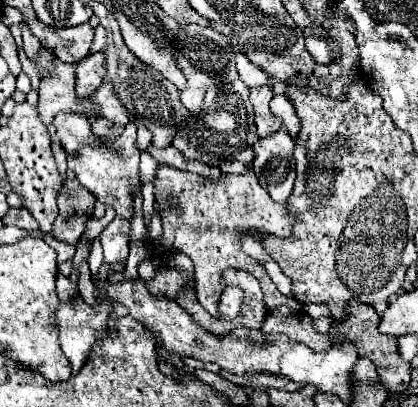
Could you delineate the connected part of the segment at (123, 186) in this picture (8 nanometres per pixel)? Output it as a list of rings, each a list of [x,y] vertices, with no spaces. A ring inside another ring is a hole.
[[[59,112],[53,119],[57,137],[67,153],[67,167],[75,173],[79,183],[87,187],[105,207],[115,209],[115,221],[107,225],[101,233],[101,245],[103,248],[104,262],[126,261],[129,254],[129,223],[135,213],[133,189],[141,189],[139,181],[139,155],[137,149],[137,127],[135,123],[127,123],[125,131],[119,137],[113,137],[109,141],[101,141],[93,135],[91,123],[81,113]]]

